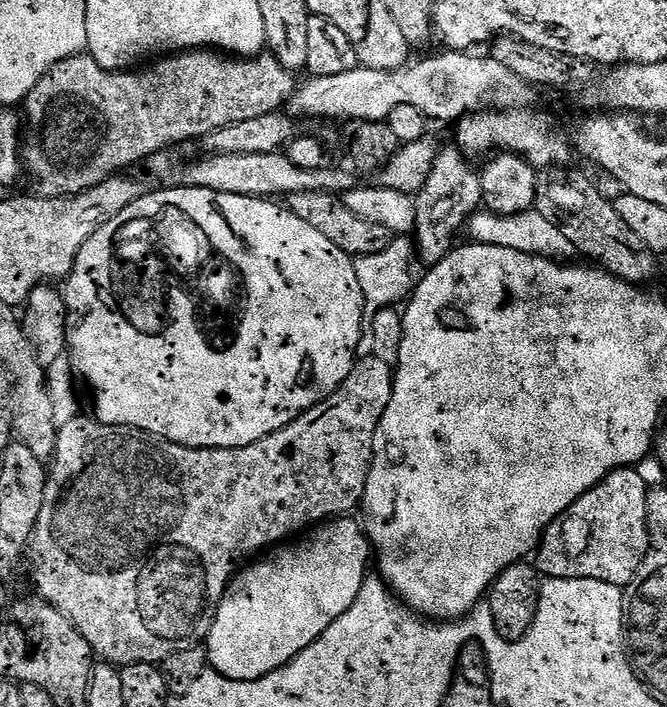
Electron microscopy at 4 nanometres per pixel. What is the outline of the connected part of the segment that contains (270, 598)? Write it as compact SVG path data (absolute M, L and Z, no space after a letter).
M333 518L315 525L311 530L273 547L267 555L260 558L265 560L257 559L252 562L257 564L249 563L233 579L226 589L224 599L219 601L215 609L216 621L211 621L206 637L208 659L215 671L231 680L262 678L288 665L337 618L346 614L346 610L350 610L362 586L369 579L368 559L373 559L374 556L365 525L352 519L356 518Z

